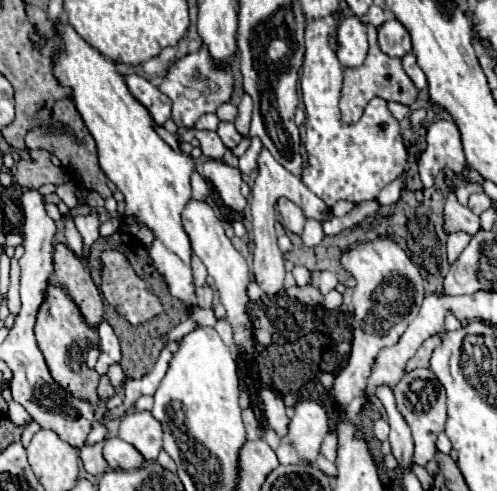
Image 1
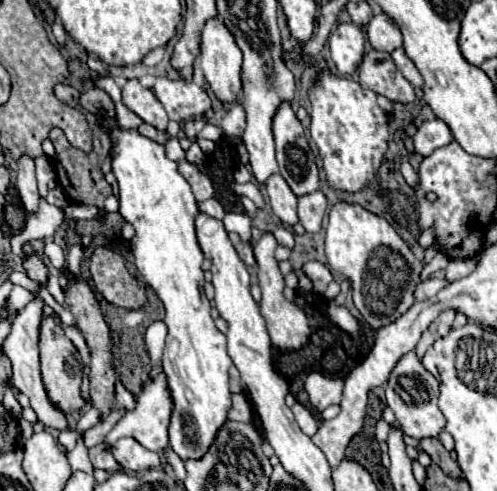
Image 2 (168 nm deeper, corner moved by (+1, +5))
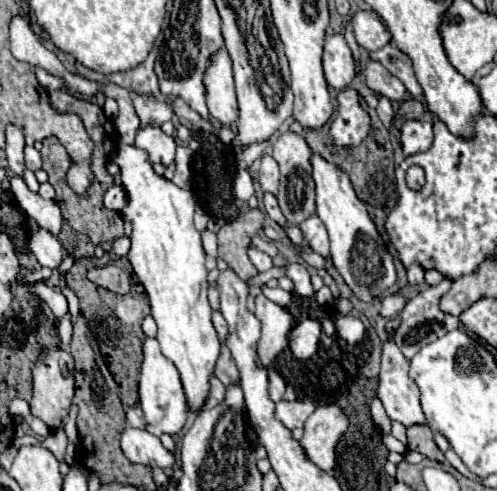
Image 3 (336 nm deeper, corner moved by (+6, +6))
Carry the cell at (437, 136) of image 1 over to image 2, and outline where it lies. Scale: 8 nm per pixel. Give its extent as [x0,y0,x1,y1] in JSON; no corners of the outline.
[414,119,452,157]

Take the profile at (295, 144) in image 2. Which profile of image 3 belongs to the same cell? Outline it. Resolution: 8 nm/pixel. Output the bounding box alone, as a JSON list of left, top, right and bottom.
[273,130,315,224]

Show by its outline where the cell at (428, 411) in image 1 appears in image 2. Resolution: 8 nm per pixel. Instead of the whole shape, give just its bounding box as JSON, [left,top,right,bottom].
[386,351,444,439]

